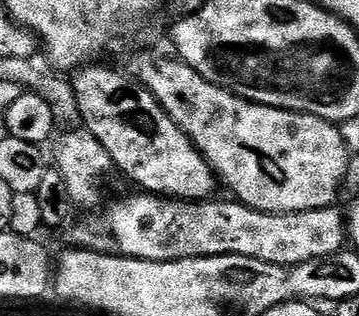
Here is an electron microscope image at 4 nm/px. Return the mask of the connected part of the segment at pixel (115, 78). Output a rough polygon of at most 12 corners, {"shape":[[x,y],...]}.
{"shape":[[72,74],[81,125],[139,191],[200,202],[214,169],[154,93]]}

